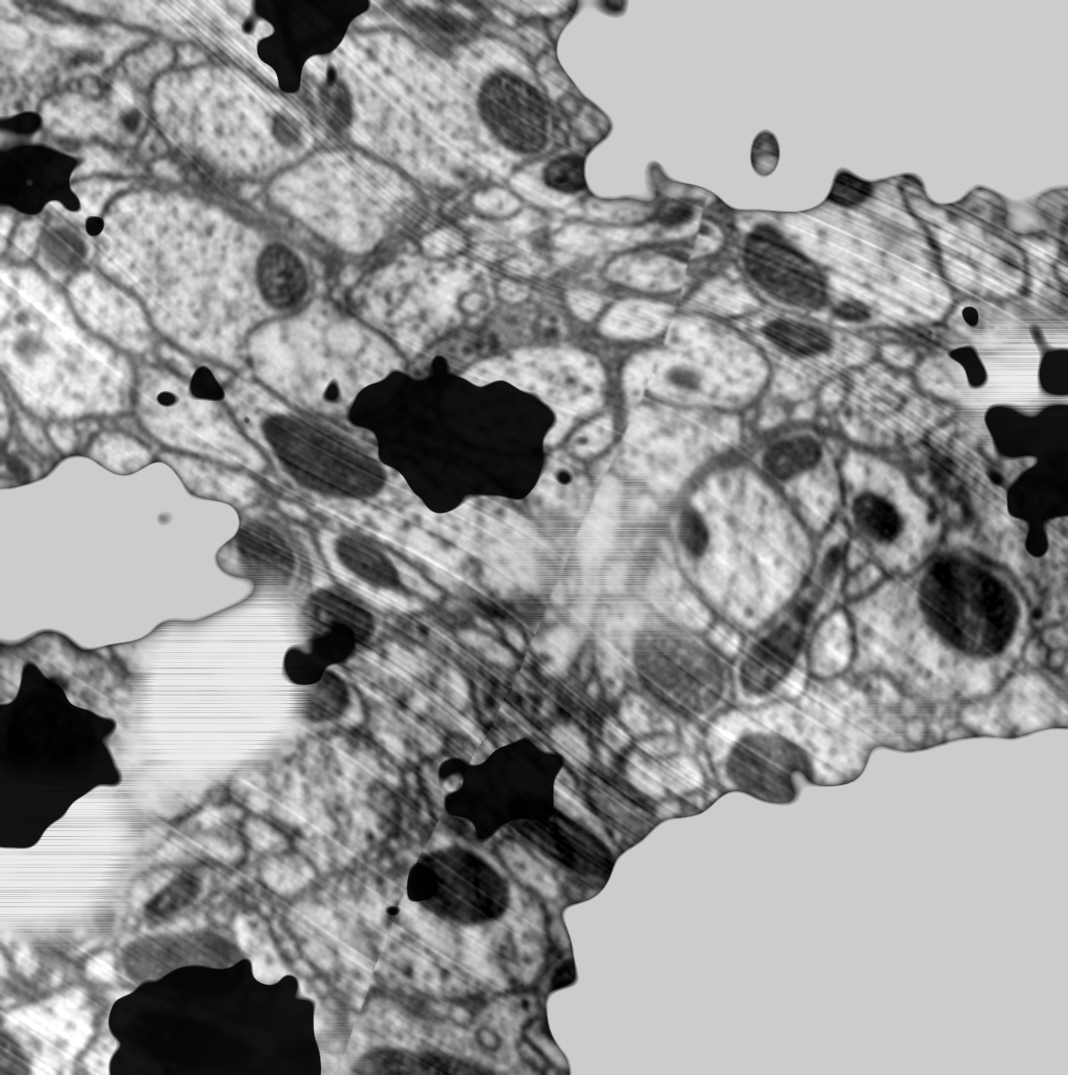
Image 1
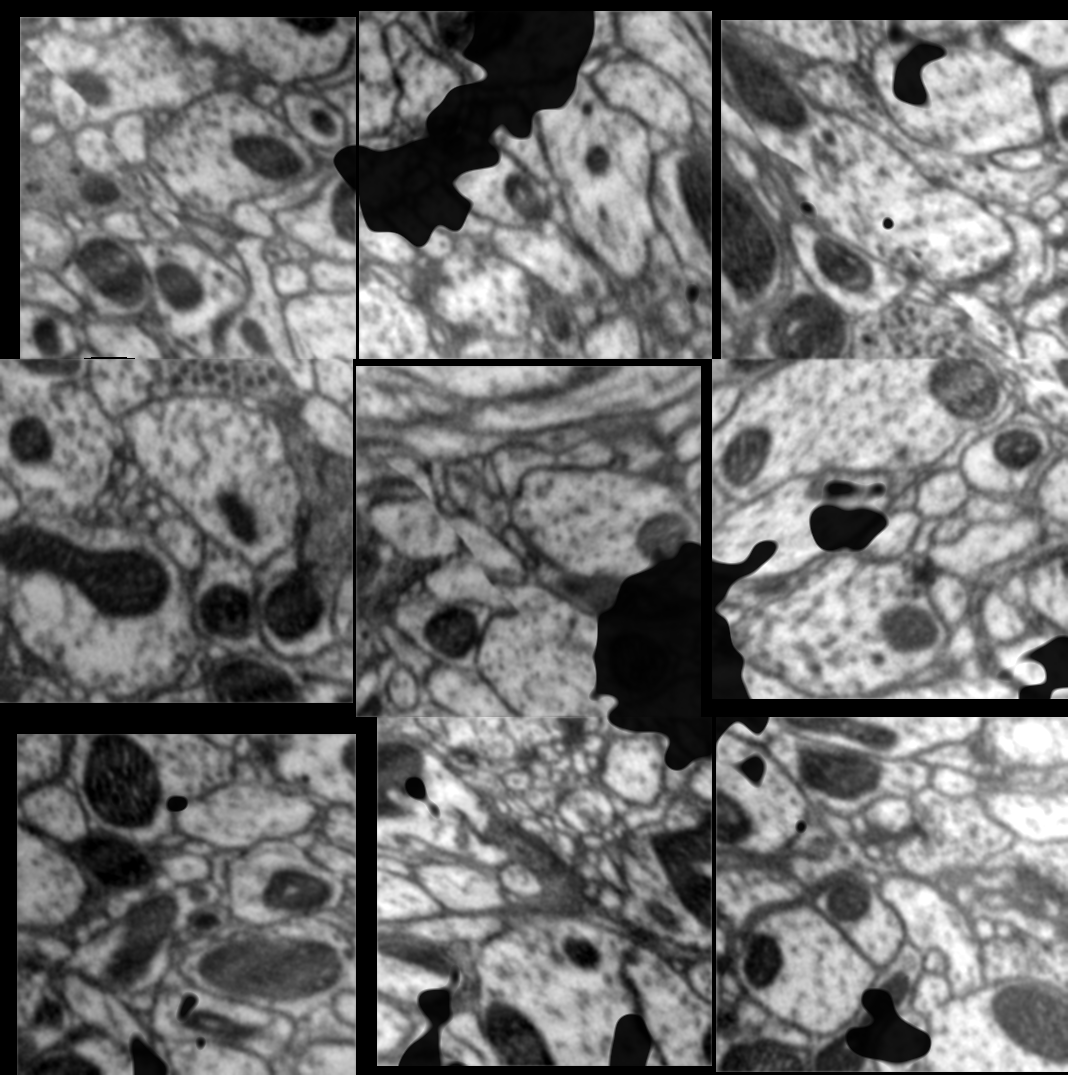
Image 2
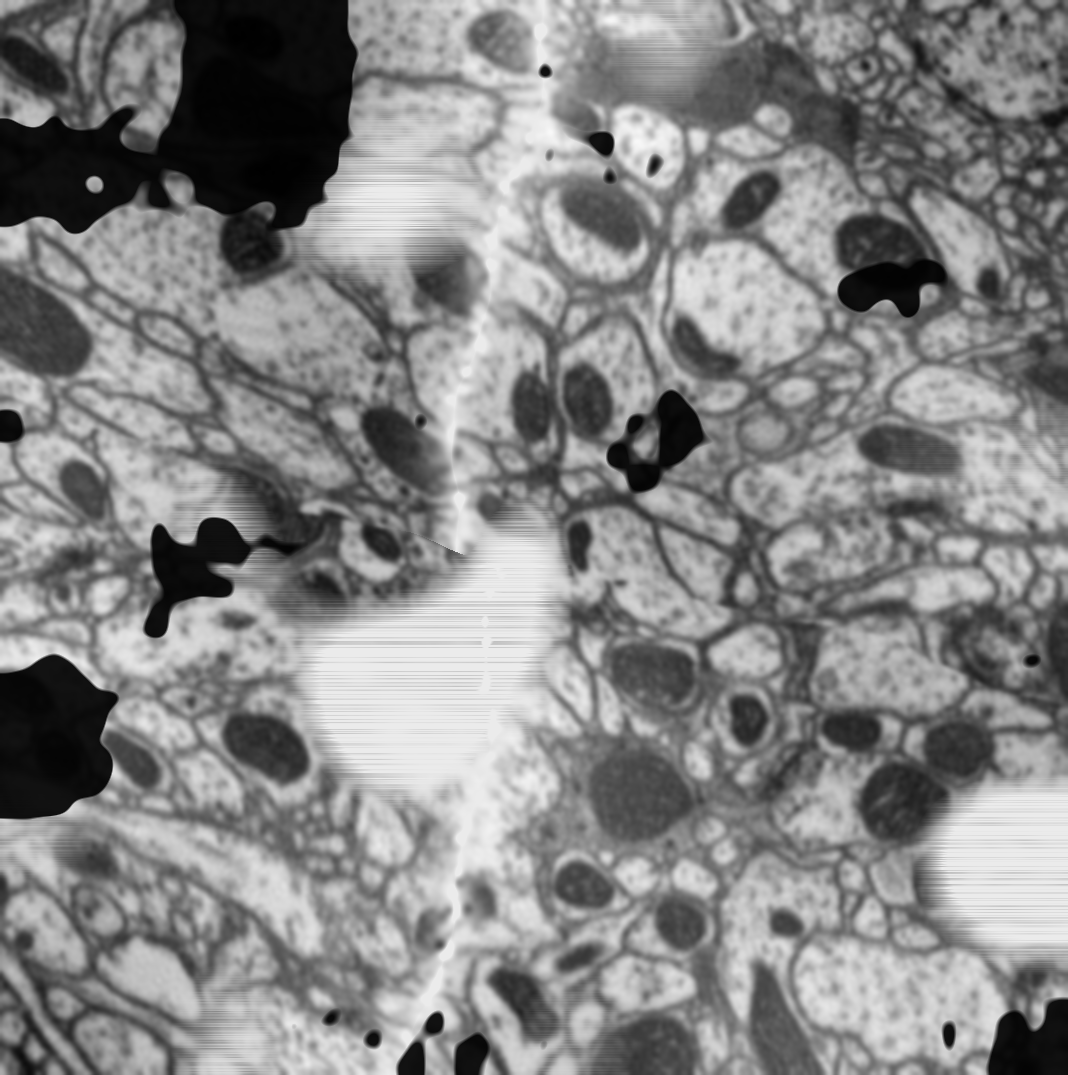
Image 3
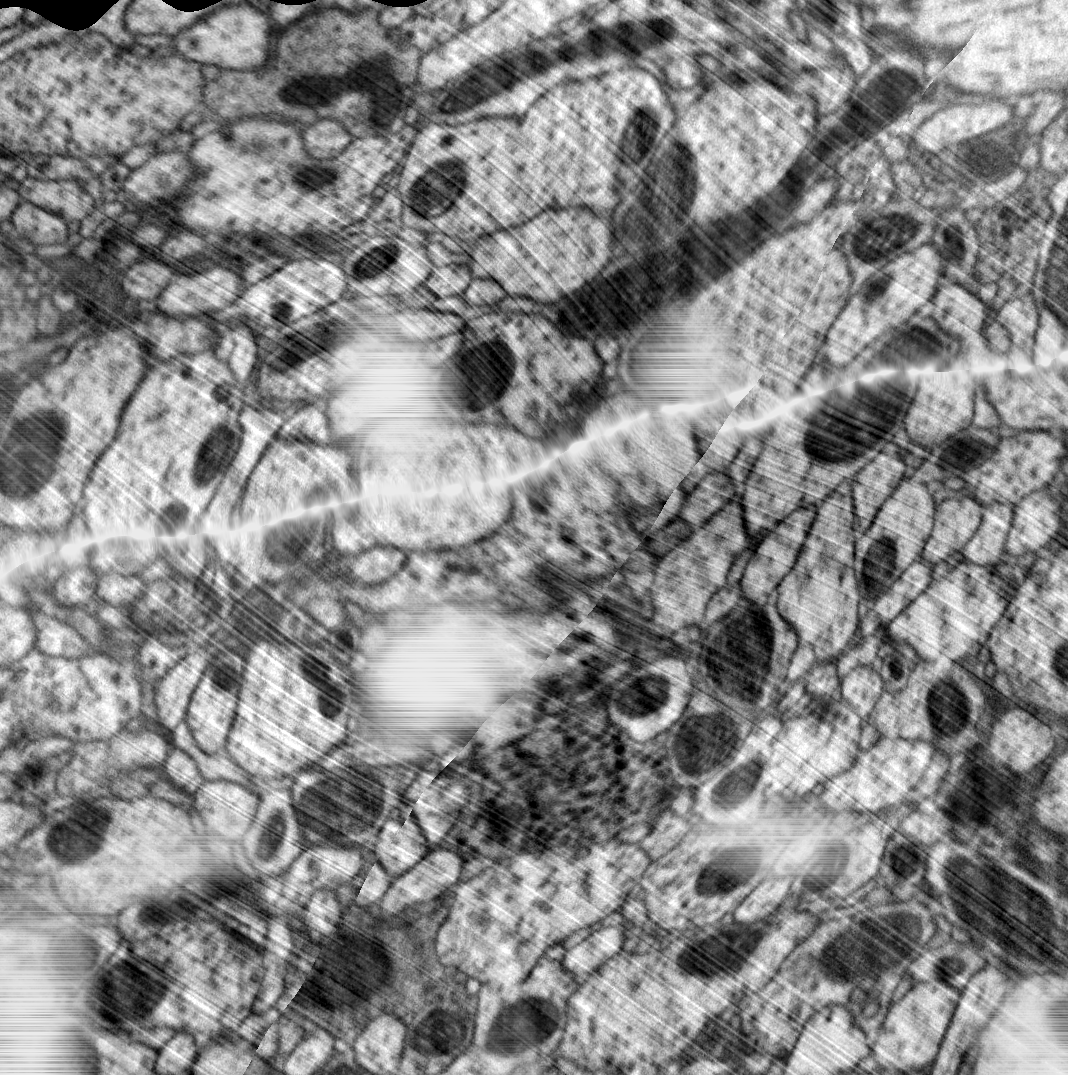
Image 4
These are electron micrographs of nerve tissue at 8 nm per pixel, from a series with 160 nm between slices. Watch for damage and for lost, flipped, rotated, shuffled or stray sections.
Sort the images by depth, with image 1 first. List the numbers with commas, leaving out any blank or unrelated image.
1, 2, 4, 3

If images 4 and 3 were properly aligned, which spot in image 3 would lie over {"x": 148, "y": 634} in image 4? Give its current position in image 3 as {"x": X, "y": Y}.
{"x": 739, "y": 456}

